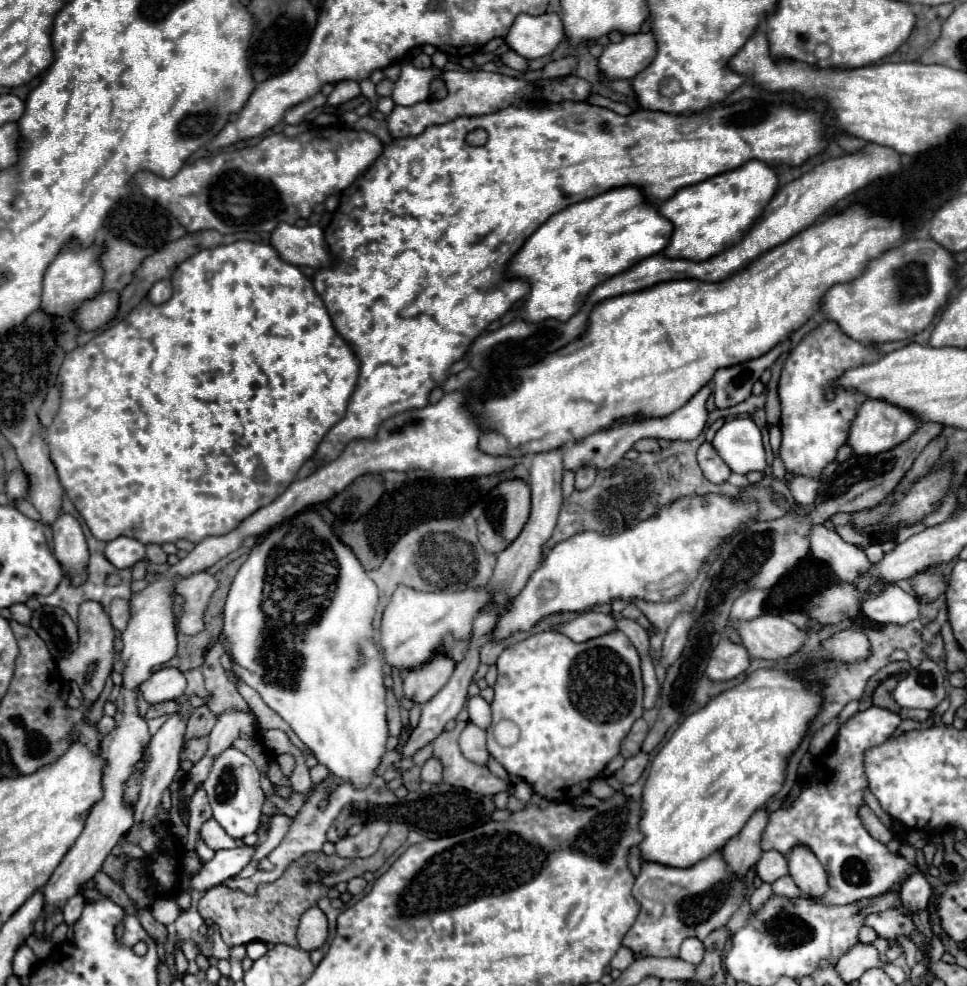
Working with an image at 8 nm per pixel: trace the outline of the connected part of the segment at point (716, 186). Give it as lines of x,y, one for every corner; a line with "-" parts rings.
750,160
736,170
718,174
700,184
680,188
658,208
658,212
674,224
674,232
662,254
674,260
686,258
702,262
730,248
762,214
764,206
776,192
776,184
778,178
774,168
760,160

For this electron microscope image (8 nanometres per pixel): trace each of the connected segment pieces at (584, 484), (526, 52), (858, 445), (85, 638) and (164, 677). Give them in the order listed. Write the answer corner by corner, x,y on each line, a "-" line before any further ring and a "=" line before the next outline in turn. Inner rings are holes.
592,466
580,468
580,470
576,472
576,490
586,490
586,488
590,488
592,482
594,482
594,474
596,474
596,470
594,470
=
520,14
510,26
504,42
510,50
526,60
548,56
564,38
562,20
558,14
526,16
=
866,400
858,408
858,414
856,414
854,422
850,424
846,444
854,450
854,454
874,456
874,454
882,454
882,452
892,450
894,446
902,444
906,438
910,438
914,434
916,428
918,428
918,422
902,408
882,402
882,400
=
84,602
80,606
78,630
80,630
80,644
70,658
62,658
58,662
58,672
62,678
74,680
80,686
84,700
86,700
86,706
82,706
80,710
86,710
88,706
92,706
96,702
96,698
100,696
100,692
104,688
104,680
112,672
112,662
114,662
114,654
116,654
114,652
114,628
110,624
108,614
104,612
104,608
98,602
=
162,668
158,672
152,672
150,678
140,684
138,690
148,704
178,700
180,696
184,696
186,678
178,668

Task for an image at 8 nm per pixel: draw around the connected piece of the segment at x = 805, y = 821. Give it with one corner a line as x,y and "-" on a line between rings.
870,706
868,710
850,716
840,726
834,750
830,752
830,756
826,760
826,762
830,762
826,772
822,772
822,774
826,774
826,778
822,782
806,784
788,810
776,810
774,814
770,814
770,822
762,832
762,850
778,850
780,854
790,854
790,850
794,846
808,846
816,854
820,864
828,870
828,882
830,882
828,892
820,898
820,902
824,902
824,904
844,906
844,904
852,904
856,900
886,894
902,876
910,876
914,872
912,866
900,854
892,854
884,844
874,840
866,832
866,828
862,826
862,820
858,816
858,810
864,802
864,790
868,788
868,778
864,774
864,752
868,748
874,748
874,746
880,746
882,742
886,742
896,732
900,722
902,722
902,718
898,714
884,710
884,708
876,708
876,706

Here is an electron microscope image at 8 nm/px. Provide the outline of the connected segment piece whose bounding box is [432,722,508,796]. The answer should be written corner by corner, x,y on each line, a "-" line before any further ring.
458,722
454,730
442,732
434,740
432,756
438,758
444,766
444,782
482,796
496,796
498,792
508,790
508,784
496,778
488,768
476,766
474,762
464,758
458,746
458,736
464,730
464,726
464,722

